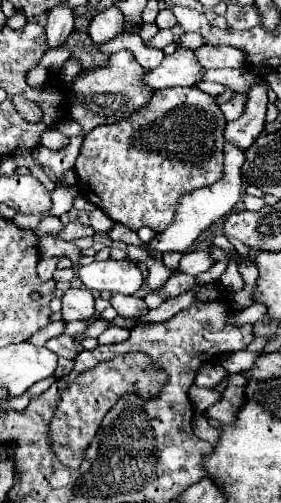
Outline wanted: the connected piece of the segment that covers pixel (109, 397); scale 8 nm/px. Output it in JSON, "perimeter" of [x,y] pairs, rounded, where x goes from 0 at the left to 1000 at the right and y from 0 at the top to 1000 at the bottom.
{"perimeter":[[[459,702],[388,718],[352,722],[331,738],[302,738],[274,746],[274,753],[238,773],[228,773],[210,793],[210,805],[174,841],[174,881],[203,913],[246,932],[274,932],[288,924],[302,889],[331,877],[359,833],[402,809],[402,801],[452,781],[480,781],[502,793],[537,793],[573,781],[573,769],[594,761],[594,746],[544,730],[544,718],[516,702]]]}

